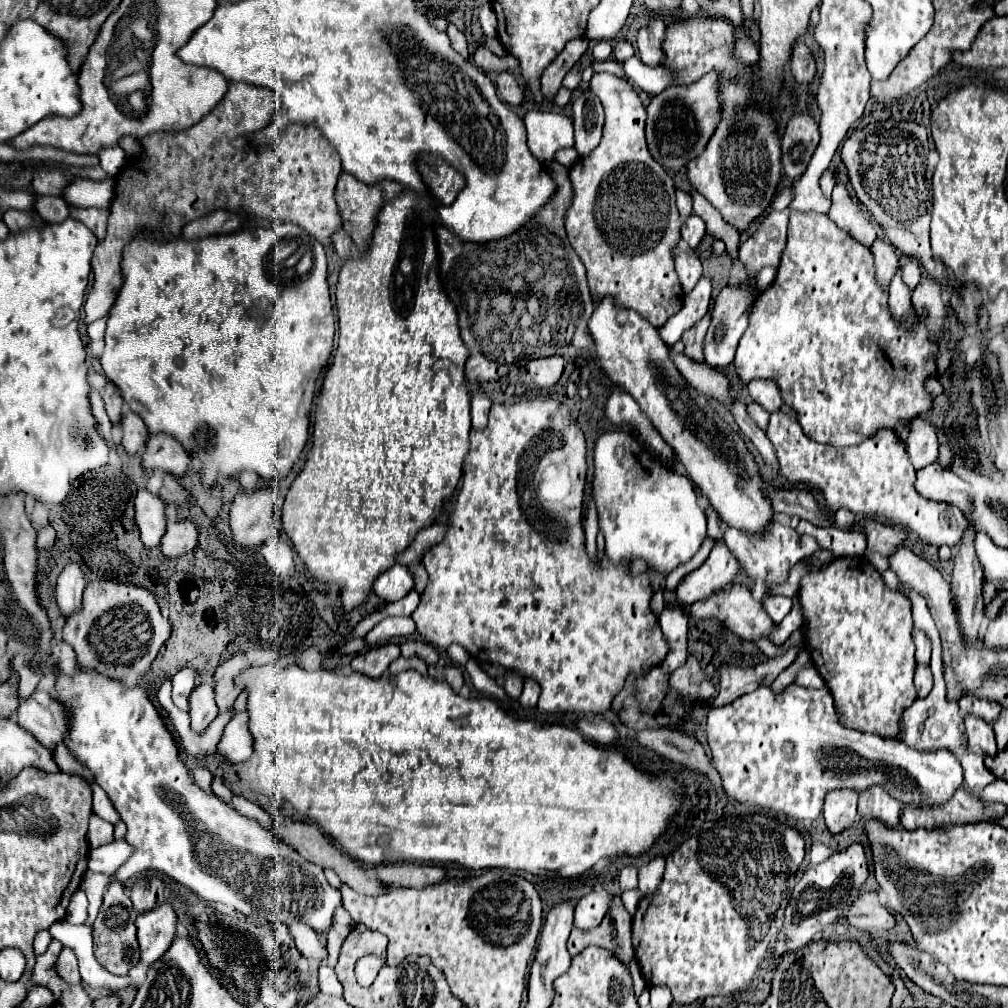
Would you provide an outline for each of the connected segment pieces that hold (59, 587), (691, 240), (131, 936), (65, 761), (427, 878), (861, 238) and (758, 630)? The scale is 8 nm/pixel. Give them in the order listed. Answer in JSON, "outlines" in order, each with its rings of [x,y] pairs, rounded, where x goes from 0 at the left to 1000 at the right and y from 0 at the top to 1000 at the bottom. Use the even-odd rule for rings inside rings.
{"outlines":[[[[67,560],[56,577],[56,597],[62,611],[69,611],[79,607],[81,603],[81,587],[83,587],[83,571],[77,560]]],[[[685,212],[677,224],[677,238],[685,244],[685,246],[690,246],[692,240],[696,238],[700,230],[700,224],[698,224],[698,218],[690,212]]],[[[109,873],[105,885],[103,885],[103,895],[99,901],[99,907],[95,911],[95,923],[93,923],[93,944],[97,950],[97,956],[105,960],[107,964],[115,968],[127,966],[131,958],[137,956],[139,952],[139,942],[137,942],[137,933],[135,933],[135,903],[131,901],[131,893],[123,885],[123,877]]],[[[62,740],[62,742],[58,742],[56,744],[56,748],[54,748],[54,754],[58,756],[58,760],[62,760],[62,764],[63,766],[71,766],[71,768],[79,768],[79,770],[83,770],[83,772],[87,772],[89,776],[95,776],[95,772],[93,772],[93,768],[83,760],[83,758],[79,758],[77,754],[75,754],[75,750],[65,742],[65,740]]],[[[381,857],[373,859],[379,877],[403,879],[403,881],[421,881],[435,877],[442,871],[442,861],[437,859],[411,859],[411,857]]],[[[831,181],[827,185],[825,190],[825,204],[821,214],[825,216],[825,220],[835,226],[837,230],[843,230],[843,234],[847,234],[853,242],[859,242],[859,246],[865,244],[867,240],[867,222],[863,222],[863,216],[859,216],[853,208],[853,204],[845,198],[845,194],[841,192],[839,185],[835,181]]],[[[728,579],[728,581],[722,581],[714,587],[710,587],[708,591],[704,591],[702,595],[694,595],[694,597],[688,597],[685,601],[685,611],[688,615],[696,615],[696,613],[712,613],[716,619],[720,619],[722,625],[726,625],[730,631],[734,631],[736,635],[744,635],[744,637],[752,637],[754,633],[762,633],[766,631],[766,627],[772,623],[764,613],[762,609],[756,605],[754,597],[750,597],[744,589],[744,585],[736,579]]]]}

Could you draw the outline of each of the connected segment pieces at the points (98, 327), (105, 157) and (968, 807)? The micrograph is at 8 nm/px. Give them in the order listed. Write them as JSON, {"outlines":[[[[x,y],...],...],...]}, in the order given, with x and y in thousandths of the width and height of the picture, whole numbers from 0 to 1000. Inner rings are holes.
{"outlines":[[[[107,312],[103,313],[103,315],[99,315],[99,317],[95,317],[95,319],[91,319],[89,323],[87,323],[87,333],[89,333],[89,337],[93,339],[93,337],[101,337],[103,335],[103,325],[105,325],[105,317],[107,317]]],[[[111,145],[111,147],[101,147],[97,151],[99,155],[99,165],[105,173],[115,175],[119,172],[119,167],[125,161],[125,153],[119,149],[119,145]]],[[[952,782],[944,794],[935,800],[897,800],[895,806],[895,819],[899,823],[919,821],[919,823],[935,823],[946,817],[964,817],[964,815],[980,815],[982,810],[978,808],[978,800],[968,794],[960,794],[960,786]]]]}

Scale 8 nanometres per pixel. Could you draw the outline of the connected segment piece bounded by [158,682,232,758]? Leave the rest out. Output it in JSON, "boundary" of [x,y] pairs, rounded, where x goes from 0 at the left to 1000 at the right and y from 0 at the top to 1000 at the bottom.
{"boundary":[[[163,677],[157,685],[157,696],[161,698],[161,702],[167,706],[175,726],[177,726],[177,732],[179,732],[179,740],[185,744],[187,750],[192,750],[192,752],[198,752],[198,750],[206,750],[206,748],[212,748],[214,746],[214,738],[220,730],[220,724],[222,720],[228,716],[230,712],[230,706],[222,706],[218,710],[214,710],[212,716],[208,716],[208,720],[202,724],[202,726],[192,726],[190,720],[188,720],[188,710],[187,706],[181,706],[177,704],[171,694],[169,694],[169,685],[171,685],[171,679],[169,677]]]}

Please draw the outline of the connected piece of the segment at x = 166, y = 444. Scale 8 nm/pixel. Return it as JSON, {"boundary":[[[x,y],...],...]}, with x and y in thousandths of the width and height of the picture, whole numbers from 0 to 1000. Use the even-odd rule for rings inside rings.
{"boundary":[[[165,431],[149,433],[145,438],[145,446],[141,452],[143,466],[161,466],[165,470],[171,470],[175,474],[183,472],[183,466],[187,462],[187,450],[183,444]]]}

